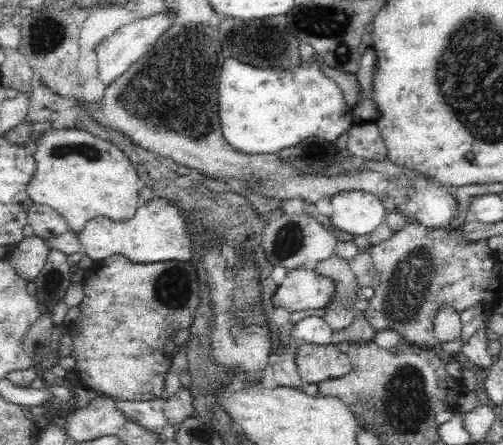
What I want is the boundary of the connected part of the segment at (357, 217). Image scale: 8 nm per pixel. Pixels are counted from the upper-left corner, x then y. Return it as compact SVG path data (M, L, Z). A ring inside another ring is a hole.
M364 190L337 192L331 197L331 204L331 222L339 230L355 236L369 236L386 221L387 212L382 200Z

